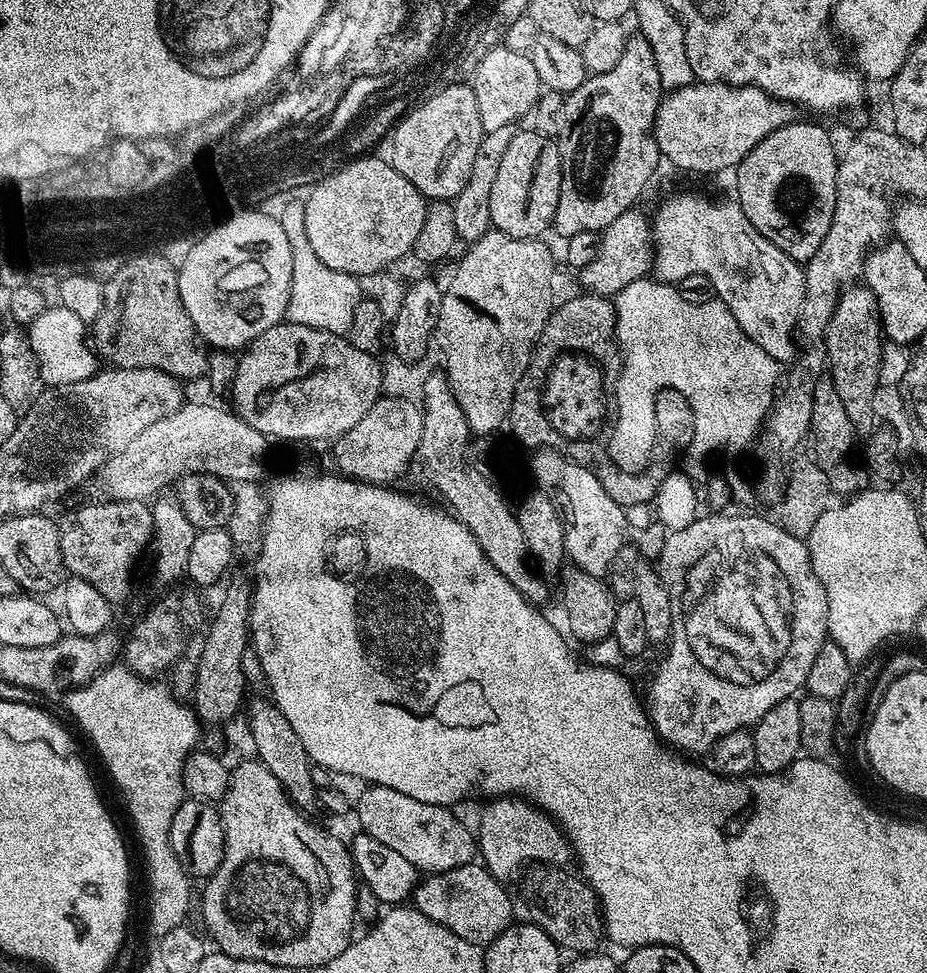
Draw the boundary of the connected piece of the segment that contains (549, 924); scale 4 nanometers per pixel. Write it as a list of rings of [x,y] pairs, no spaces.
[[[538,864],[531,869],[532,877],[524,884],[524,896],[536,911],[534,923],[561,949],[569,948],[572,954],[592,954],[597,951],[600,936],[605,935],[600,900],[590,885],[575,871],[555,864]]]

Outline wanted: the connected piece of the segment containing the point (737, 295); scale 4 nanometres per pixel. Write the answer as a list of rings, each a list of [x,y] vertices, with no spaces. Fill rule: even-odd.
[[[676,192],[661,202],[650,227],[655,279],[676,286],[687,275],[706,275],[738,326],[770,358],[788,362],[797,355],[804,268],[759,232],[735,199],[711,200],[696,192]]]

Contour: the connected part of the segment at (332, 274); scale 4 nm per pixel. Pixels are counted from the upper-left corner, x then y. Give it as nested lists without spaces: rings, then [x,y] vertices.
[[[299,199],[290,201],[281,212],[278,212],[282,230],[286,238],[290,238],[292,251],[292,277],[287,319],[294,324],[346,334],[350,330],[350,322],[354,322],[354,310],[362,298],[361,281],[350,273],[331,269],[318,258],[317,254],[314,254],[313,247],[307,241],[305,217],[304,206]]]

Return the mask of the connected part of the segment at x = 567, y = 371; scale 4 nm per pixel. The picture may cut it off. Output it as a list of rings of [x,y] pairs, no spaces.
[[[561,354],[552,361],[542,385],[542,403],[550,426],[562,434],[565,440],[588,440],[599,430],[600,423],[604,420],[604,376],[600,371],[601,365],[591,356]]]

